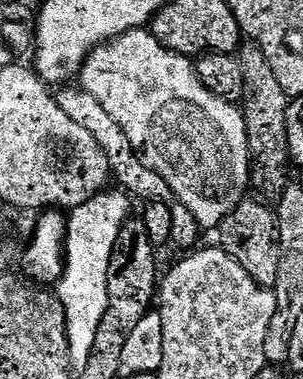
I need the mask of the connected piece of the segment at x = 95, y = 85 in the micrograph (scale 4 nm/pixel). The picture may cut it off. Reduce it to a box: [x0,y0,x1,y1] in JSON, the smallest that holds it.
[77,29,251,228]

